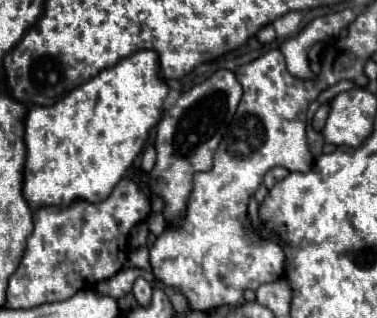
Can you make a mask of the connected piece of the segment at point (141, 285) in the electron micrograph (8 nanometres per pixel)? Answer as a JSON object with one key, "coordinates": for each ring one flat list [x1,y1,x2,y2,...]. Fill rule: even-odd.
{"coordinates":[[136,280,132,292,134,292,138,302,150,302,150,298,152,298,152,284,148,280]]}

